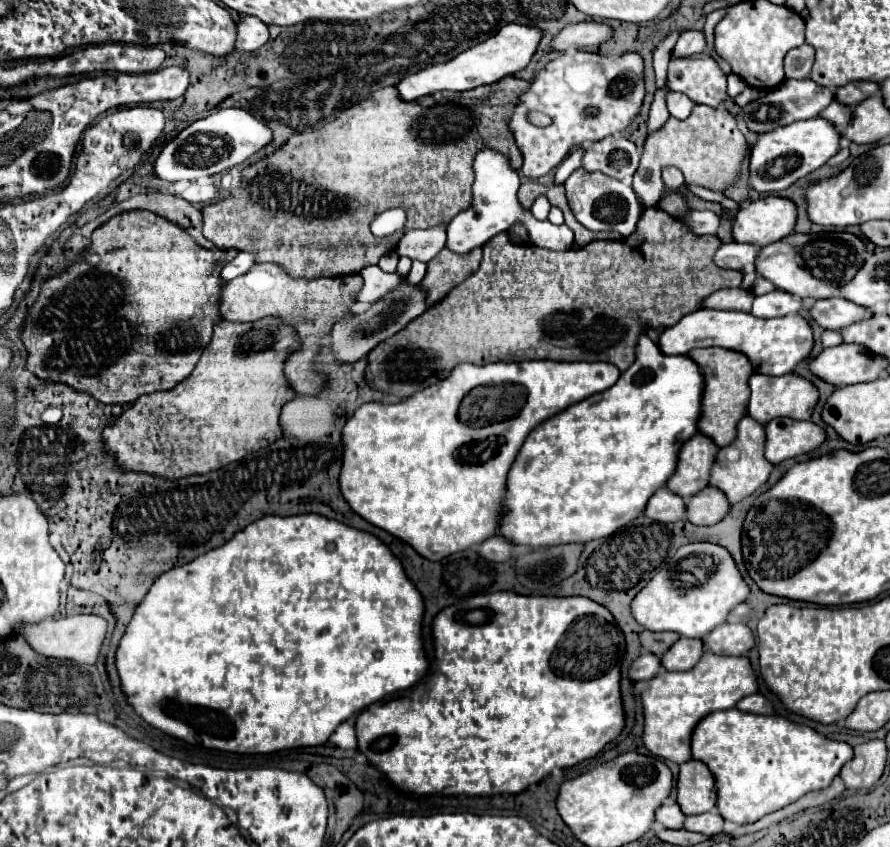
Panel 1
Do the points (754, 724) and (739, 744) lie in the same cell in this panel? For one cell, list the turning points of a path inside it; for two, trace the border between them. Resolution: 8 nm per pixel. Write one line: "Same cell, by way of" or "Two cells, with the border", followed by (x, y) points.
Same cell, by way of (746, 734)

